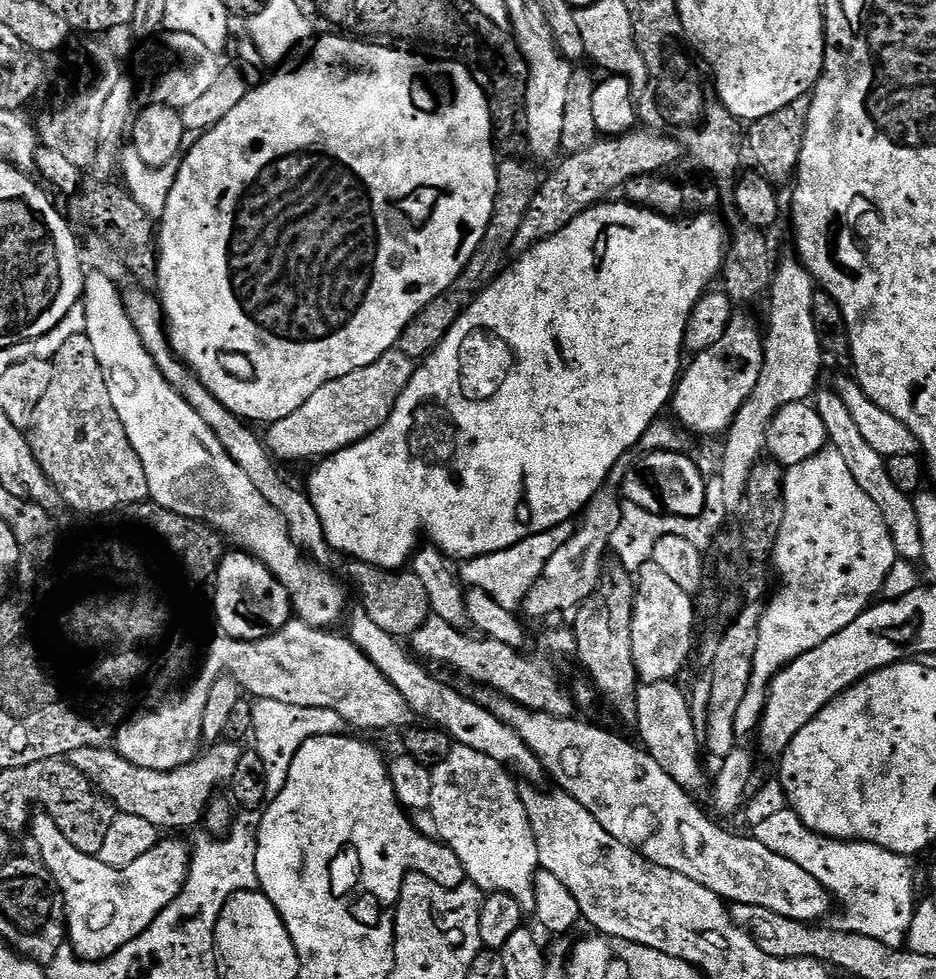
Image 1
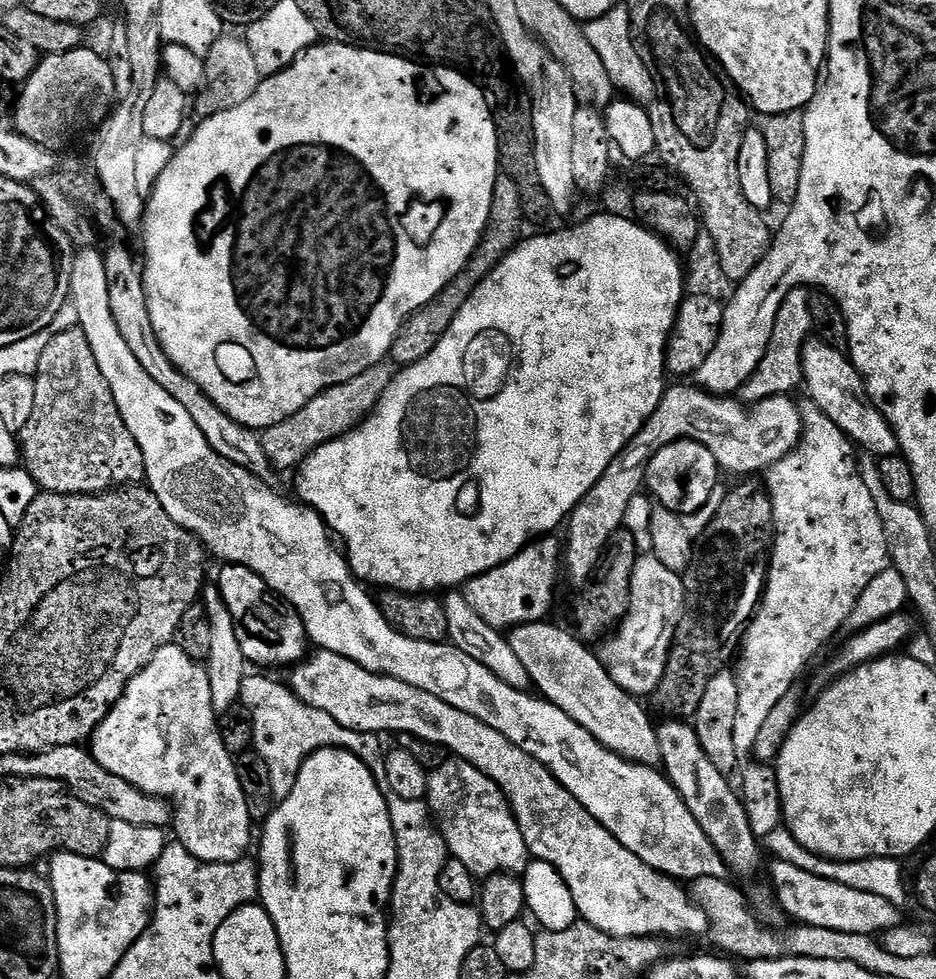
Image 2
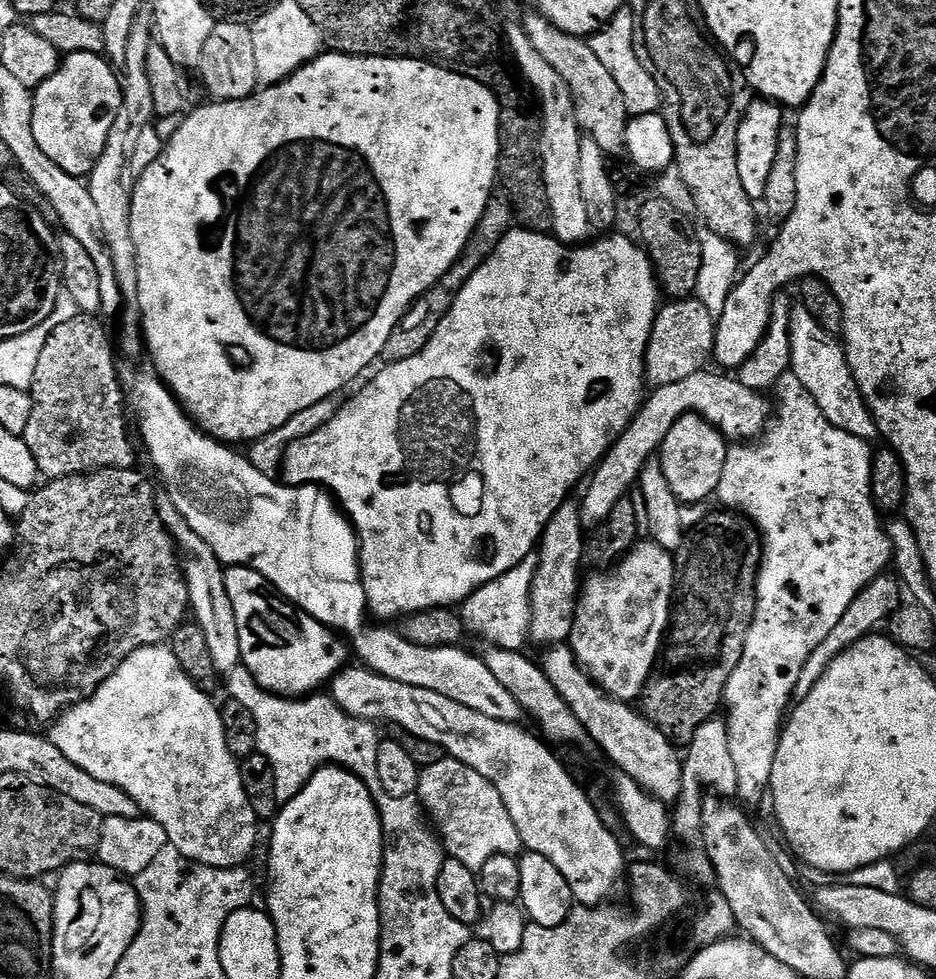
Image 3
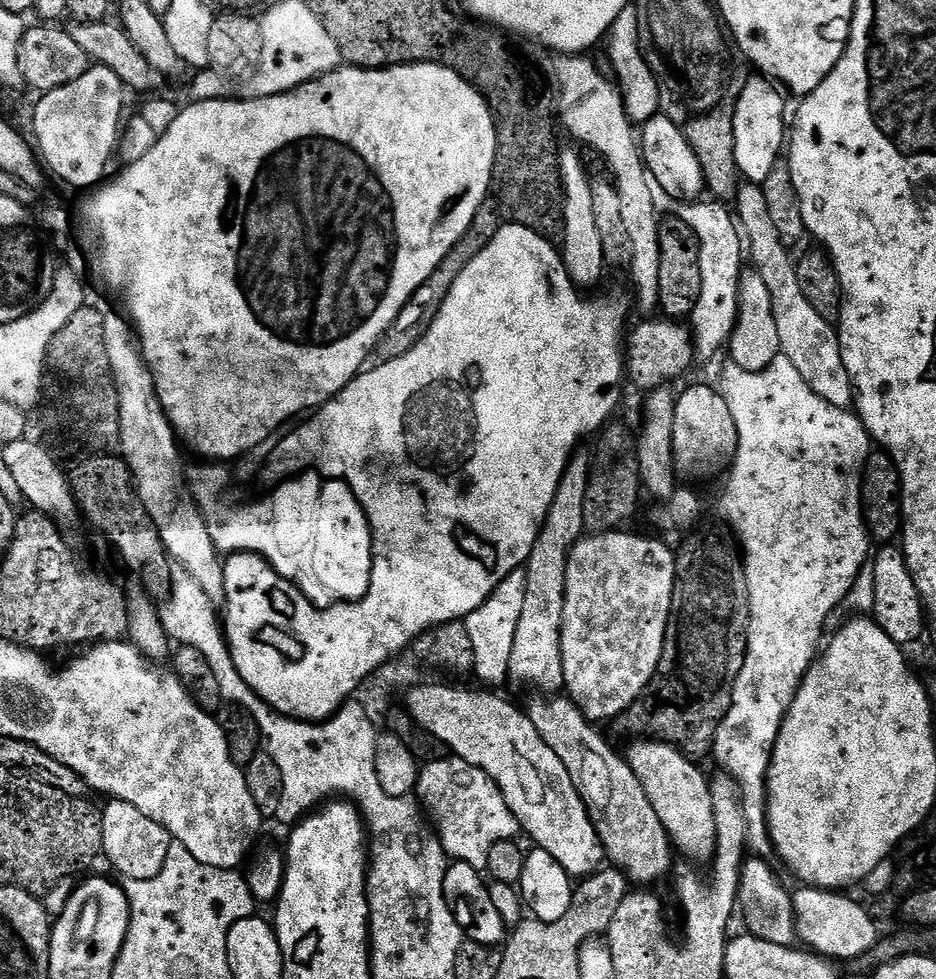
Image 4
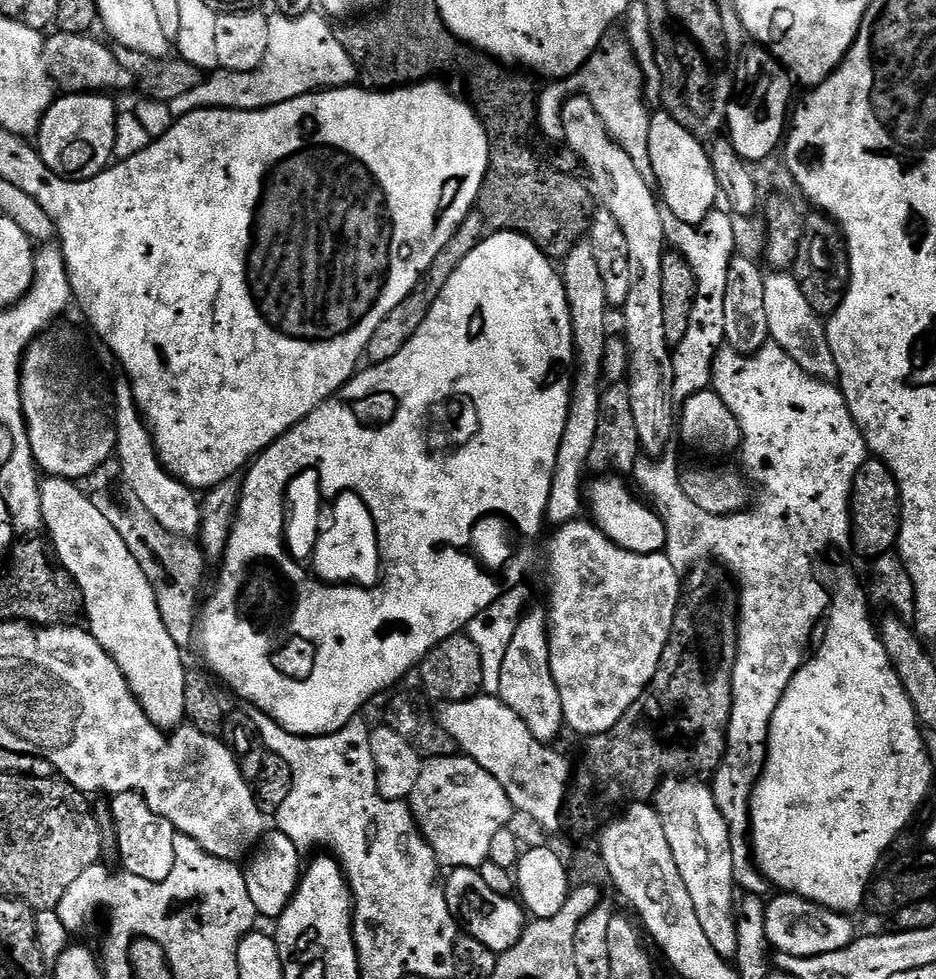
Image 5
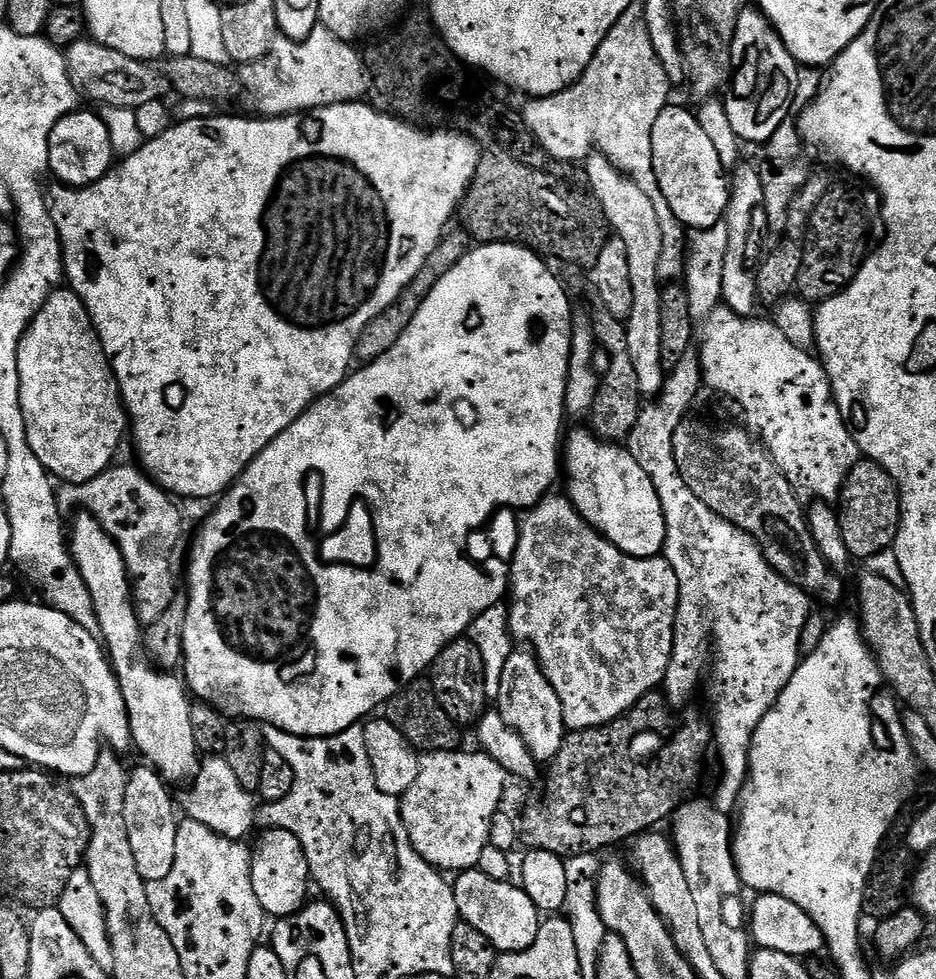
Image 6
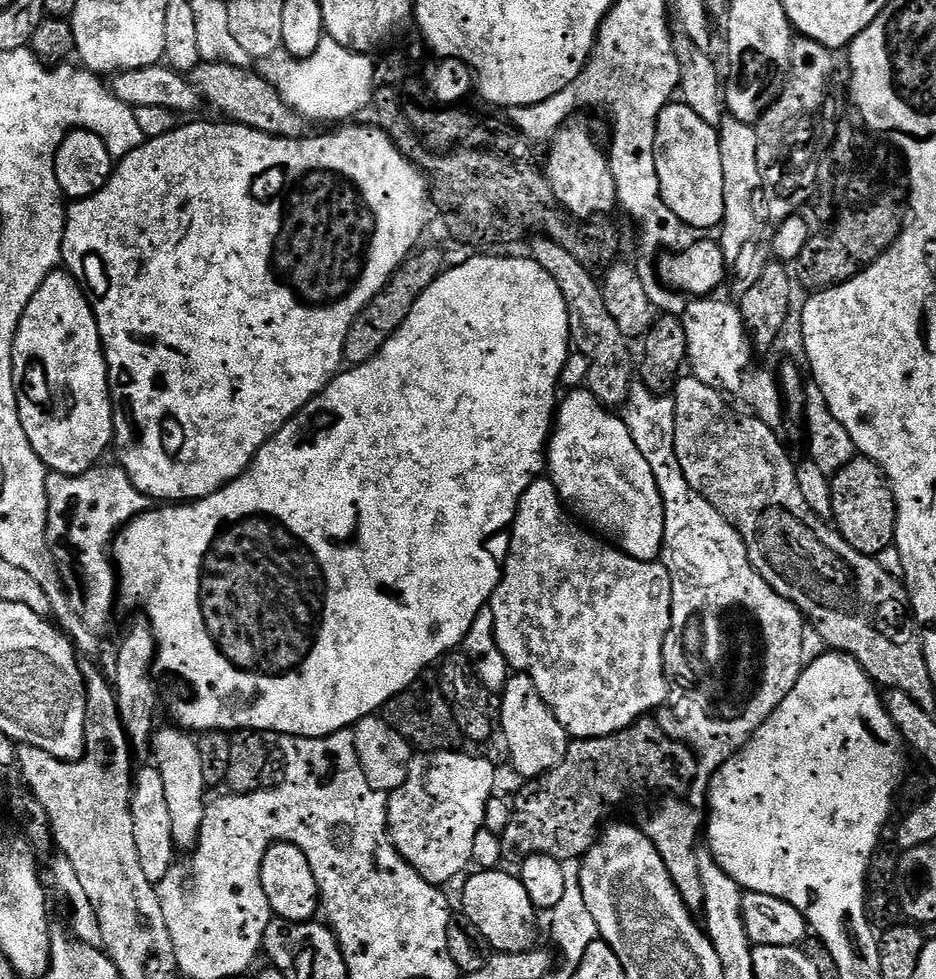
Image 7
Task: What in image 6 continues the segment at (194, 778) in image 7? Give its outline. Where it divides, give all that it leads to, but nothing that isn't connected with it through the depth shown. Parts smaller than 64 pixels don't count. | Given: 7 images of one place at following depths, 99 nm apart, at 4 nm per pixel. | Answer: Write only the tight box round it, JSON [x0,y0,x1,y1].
[70,510,202,781]

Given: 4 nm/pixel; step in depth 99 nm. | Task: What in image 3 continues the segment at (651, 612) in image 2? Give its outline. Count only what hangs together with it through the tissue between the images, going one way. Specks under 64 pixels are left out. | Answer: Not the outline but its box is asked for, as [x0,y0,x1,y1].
[570,542,676,702]

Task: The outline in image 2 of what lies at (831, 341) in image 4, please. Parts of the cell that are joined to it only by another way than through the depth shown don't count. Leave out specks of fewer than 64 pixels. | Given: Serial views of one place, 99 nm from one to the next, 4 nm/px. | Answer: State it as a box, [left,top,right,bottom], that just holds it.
[803,338,900,457]

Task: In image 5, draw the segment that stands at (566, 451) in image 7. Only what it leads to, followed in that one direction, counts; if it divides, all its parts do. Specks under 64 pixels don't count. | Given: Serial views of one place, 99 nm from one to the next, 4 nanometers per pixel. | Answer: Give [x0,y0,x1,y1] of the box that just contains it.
[586,474,666,554]

